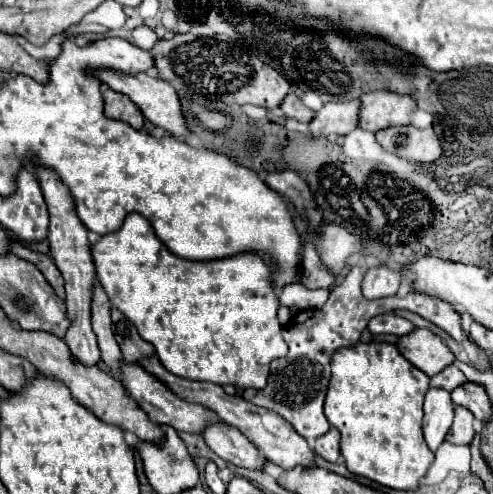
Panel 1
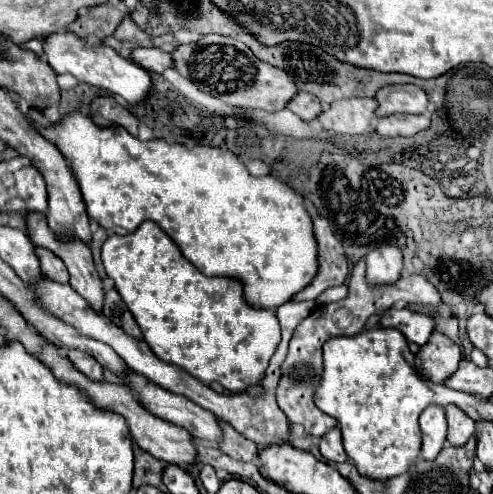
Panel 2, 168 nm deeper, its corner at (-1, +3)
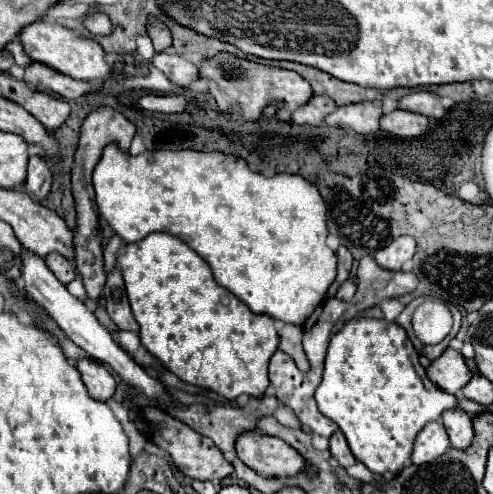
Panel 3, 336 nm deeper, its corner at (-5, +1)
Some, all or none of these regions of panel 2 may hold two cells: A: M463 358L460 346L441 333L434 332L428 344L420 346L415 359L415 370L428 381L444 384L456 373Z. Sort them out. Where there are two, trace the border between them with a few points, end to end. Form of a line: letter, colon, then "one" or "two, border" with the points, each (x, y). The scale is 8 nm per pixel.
A: one

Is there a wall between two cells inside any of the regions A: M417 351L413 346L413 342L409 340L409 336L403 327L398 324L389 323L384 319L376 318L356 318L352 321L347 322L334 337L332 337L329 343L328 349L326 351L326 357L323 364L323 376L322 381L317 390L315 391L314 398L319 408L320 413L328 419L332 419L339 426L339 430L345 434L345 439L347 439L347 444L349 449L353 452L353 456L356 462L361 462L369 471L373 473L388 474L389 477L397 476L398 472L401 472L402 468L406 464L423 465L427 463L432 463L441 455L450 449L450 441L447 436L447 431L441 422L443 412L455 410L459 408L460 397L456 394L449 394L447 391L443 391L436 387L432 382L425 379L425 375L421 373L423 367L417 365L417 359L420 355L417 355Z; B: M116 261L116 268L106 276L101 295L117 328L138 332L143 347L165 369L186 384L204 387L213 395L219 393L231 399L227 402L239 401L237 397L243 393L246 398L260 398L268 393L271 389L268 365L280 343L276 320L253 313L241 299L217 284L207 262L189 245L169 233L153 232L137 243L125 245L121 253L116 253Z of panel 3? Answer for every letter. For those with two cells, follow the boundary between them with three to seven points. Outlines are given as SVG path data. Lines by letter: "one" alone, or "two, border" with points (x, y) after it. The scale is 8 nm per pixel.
A: two, border (440, 421), (431, 420), (416, 435), (409, 459), (411, 462)
B: two, border (116, 268), (121, 274), (132, 315), (139, 327), (138, 331)

